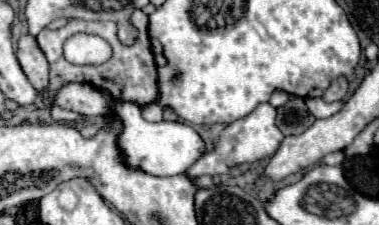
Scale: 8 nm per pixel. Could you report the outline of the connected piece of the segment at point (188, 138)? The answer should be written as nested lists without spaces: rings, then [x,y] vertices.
[[[115,103],[113,111],[123,119],[123,131],[117,137],[117,147],[121,149],[121,157],[125,165],[135,169],[145,169],[149,175],[179,175],[185,173],[203,153],[205,145],[199,133],[179,121],[161,121],[161,123],[149,123],[141,117],[141,111],[133,103]]]

